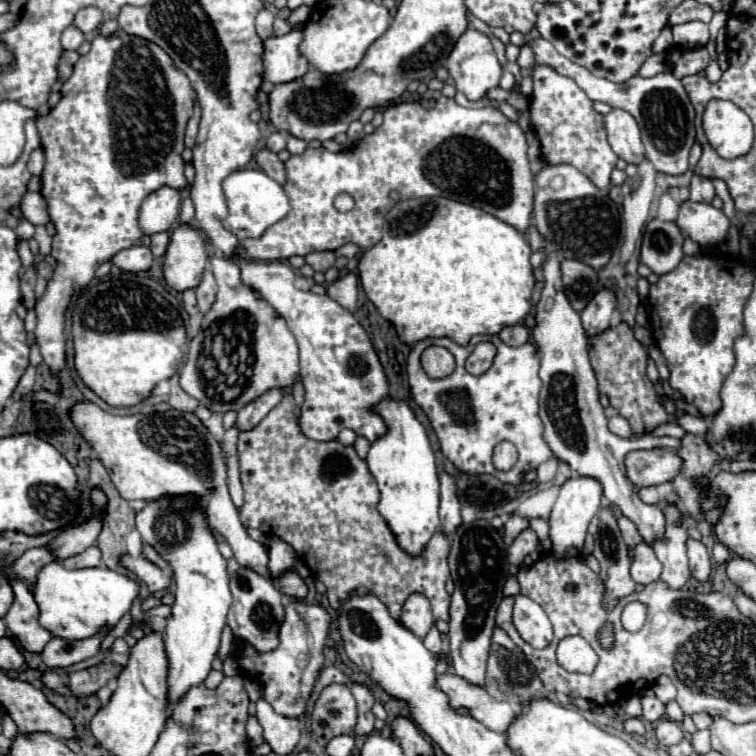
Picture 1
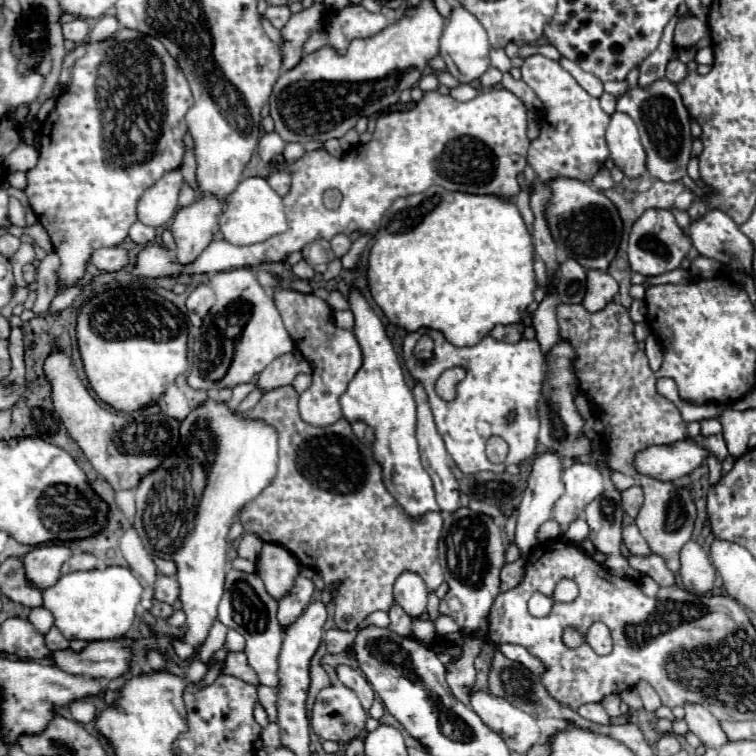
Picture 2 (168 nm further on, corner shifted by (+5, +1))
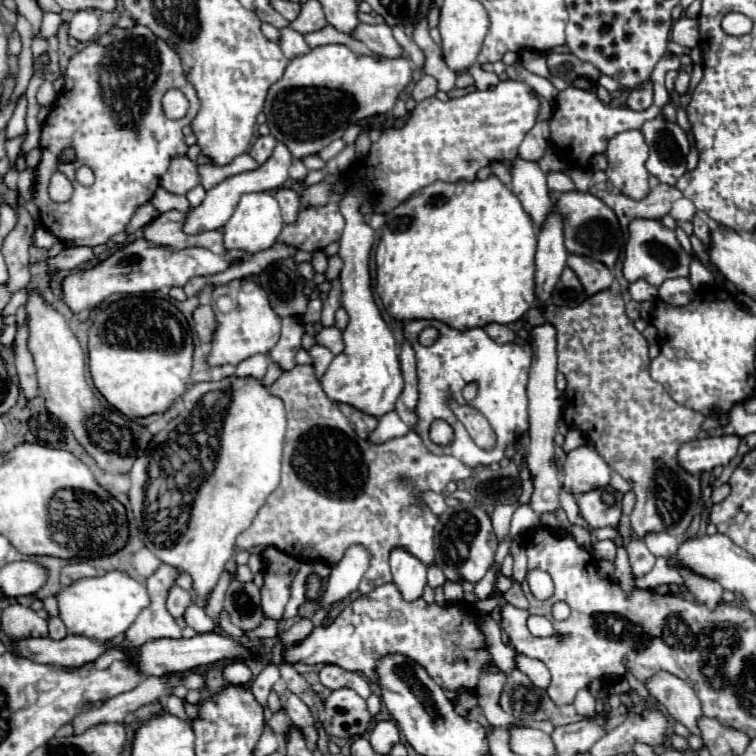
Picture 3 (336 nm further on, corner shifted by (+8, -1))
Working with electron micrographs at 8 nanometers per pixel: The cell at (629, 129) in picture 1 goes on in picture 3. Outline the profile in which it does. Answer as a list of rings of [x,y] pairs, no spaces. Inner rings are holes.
[[[626,130],[616,134],[610,142],[608,142],[608,180],[612,182],[612,186],[616,190],[620,190],[622,194],[628,194],[630,198],[644,198],[644,194],[648,194],[648,170],[646,170],[646,160],[648,160],[648,146],[644,142],[644,136],[640,134],[640,130]]]

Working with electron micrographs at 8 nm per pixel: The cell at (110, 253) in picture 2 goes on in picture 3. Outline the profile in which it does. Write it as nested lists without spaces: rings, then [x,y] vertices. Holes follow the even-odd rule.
[[[80,246],[80,248],[64,248],[56,258],[48,260],[50,266],[60,268],[60,270],[74,270],[80,268],[82,264],[90,262],[94,258],[94,250],[88,246]]]

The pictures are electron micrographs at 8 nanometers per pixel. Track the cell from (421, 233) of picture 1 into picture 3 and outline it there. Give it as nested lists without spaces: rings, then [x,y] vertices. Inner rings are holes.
[[[490,176],[488,180],[480,180],[474,184],[468,182],[456,182],[456,184],[446,184],[446,182],[436,182],[424,190],[420,190],[416,196],[408,198],[400,206],[396,206],[390,214],[386,214],[386,224],[382,228],[382,238],[376,248],[376,290],[378,296],[382,298],[382,304],[386,312],[396,318],[396,320],[440,320],[446,326],[454,330],[470,330],[470,328],[484,328],[492,322],[498,324],[512,324],[520,320],[528,308],[534,306],[536,296],[534,296],[534,248],[536,248],[536,228],[532,226],[532,220],[528,214],[522,210],[520,200],[496,178]]]

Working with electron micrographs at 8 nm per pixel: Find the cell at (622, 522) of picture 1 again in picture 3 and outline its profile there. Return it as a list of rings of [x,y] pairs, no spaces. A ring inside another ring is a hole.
[[[632,540],[626,544],[626,552],[632,564],[632,572],[634,576],[644,576],[646,572],[652,570],[656,556],[648,550],[648,546],[642,540]]]

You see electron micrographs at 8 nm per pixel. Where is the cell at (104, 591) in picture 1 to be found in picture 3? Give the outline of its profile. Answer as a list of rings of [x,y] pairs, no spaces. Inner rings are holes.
[[[106,572],[94,578],[80,578],[70,586],[60,588],[56,594],[60,620],[66,624],[68,634],[80,634],[94,640],[112,640],[118,634],[124,634],[132,622],[136,620],[138,612],[148,606],[148,592],[146,586],[126,572]]]

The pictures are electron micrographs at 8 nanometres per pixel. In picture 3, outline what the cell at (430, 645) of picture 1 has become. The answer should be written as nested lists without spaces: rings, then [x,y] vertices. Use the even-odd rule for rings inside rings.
[[[430,566],[428,568],[428,586],[432,588],[432,590],[436,590],[438,586],[442,586],[446,582],[446,578],[444,578],[444,574],[440,574],[440,568],[438,566]]]

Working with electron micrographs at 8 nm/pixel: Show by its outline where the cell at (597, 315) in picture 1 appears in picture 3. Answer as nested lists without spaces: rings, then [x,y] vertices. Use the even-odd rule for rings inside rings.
[[[570,256],[568,266],[576,272],[576,276],[580,278],[588,296],[594,296],[602,290],[608,290],[614,282],[612,272],[604,264],[592,260],[592,258],[572,258]]]

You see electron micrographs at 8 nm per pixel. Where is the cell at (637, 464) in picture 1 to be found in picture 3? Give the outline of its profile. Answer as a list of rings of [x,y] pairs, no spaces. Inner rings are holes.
[[[714,436],[704,440],[692,440],[680,446],[678,464],[690,474],[712,470],[714,466],[726,466],[736,456],[738,444],[740,438],[736,436]]]

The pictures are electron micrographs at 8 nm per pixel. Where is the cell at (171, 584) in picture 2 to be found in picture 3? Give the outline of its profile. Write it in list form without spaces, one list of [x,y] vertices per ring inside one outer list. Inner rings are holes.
[[[172,586],[170,592],[168,592],[168,598],[166,598],[166,608],[168,608],[168,612],[170,612],[174,618],[180,618],[180,616],[184,614],[186,606],[192,604],[192,600],[194,600],[194,598],[192,598],[190,592],[182,590],[180,586]]]

